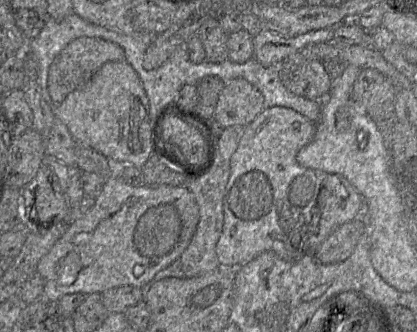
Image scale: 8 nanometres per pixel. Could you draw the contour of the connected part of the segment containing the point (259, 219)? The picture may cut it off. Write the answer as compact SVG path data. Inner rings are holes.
M274 106L262 110L250 124L245 126L238 147L230 160L230 177L223 198L224 226L216 245L216 253L220 267L236 269L249 263L265 251L274 251L279 257L287 261L297 261L302 259L303 256L313 256L320 244L333 230L363 214L363 198L346 179L336 174L329 174L321 170L303 167L297 162L297 153L313 139L315 131L316 123L314 121L291 108L281 106Z

